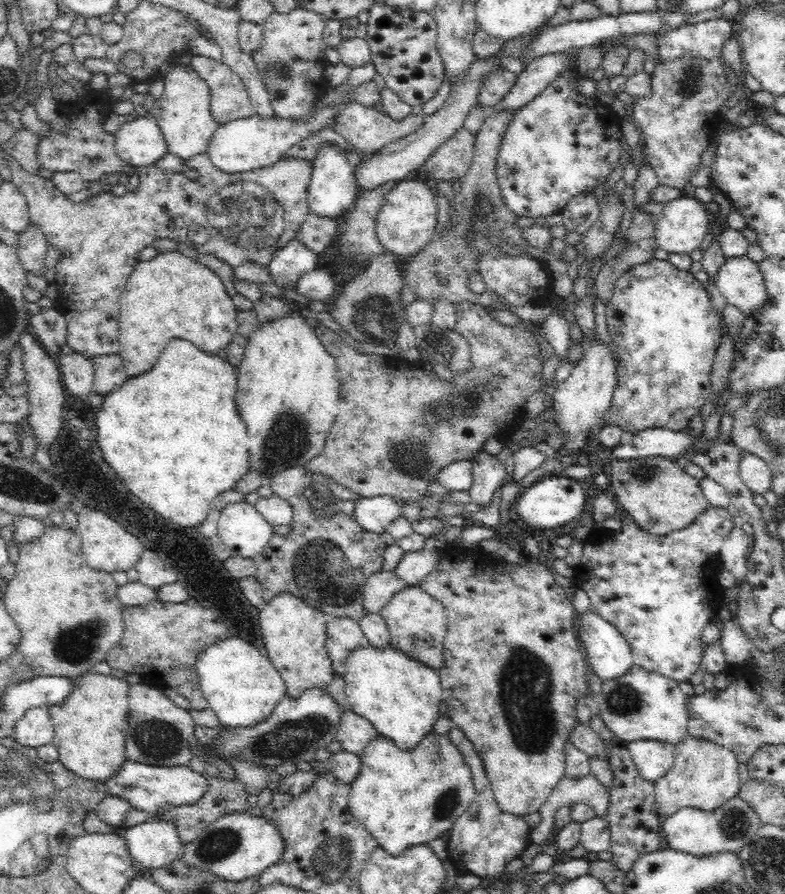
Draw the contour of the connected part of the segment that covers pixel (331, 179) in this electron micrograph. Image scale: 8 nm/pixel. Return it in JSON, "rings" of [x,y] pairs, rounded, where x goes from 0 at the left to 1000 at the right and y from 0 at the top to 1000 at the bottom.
{"rings":[[[408,163],[400,180],[397,180],[397,195],[391,215],[394,237],[400,242],[432,246],[451,228],[456,214],[450,187],[441,180],[436,171]]]}

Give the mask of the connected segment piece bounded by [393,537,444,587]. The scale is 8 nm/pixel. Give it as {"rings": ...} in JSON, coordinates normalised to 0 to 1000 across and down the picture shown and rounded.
{"rings":[[[548,601],[543,606],[543,613],[530,617],[516,617],[501,641],[517,657],[532,657],[545,641],[550,640],[555,625],[562,623],[564,611]]]}

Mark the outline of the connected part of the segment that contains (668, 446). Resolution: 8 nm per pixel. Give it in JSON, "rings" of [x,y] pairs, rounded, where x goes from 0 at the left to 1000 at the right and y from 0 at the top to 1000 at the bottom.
{"rings":[[[824,479],[808,485],[805,494],[785,498],[780,510],[792,516],[834,510],[855,513],[866,506],[893,498],[894,488],[879,488],[875,481],[859,483],[850,479]]]}

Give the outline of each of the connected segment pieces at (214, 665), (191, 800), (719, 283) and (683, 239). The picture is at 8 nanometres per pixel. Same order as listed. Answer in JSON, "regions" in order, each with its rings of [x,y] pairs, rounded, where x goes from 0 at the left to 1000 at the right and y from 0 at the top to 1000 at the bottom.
{"regions":[[[[296,709],[255,729],[248,736],[248,751],[265,791],[273,794],[285,813],[320,813],[339,804],[363,780],[363,763],[343,736],[313,716]]],[[[173,851],[158,852],[153,864],[132,875],[138,880],[138,888],[158,894],[167,904],[181,906],[191,914],[204,913],[219,904],[250,899],[260,886],[265,886],[265,871],[261,866],[252,866],[237,856],[218,858],[178,855]]],[[[949,284],[926,289],[908,313],[926,340],[940,343],[949,352],[962,353],[977,334],[966,295]]],[[[871,218],[845,228],[843,242],[834,251],[834,267],[838,277],[859,284],[879,284],[894,273],[902,255],[899,229],[883,218]]]]}

